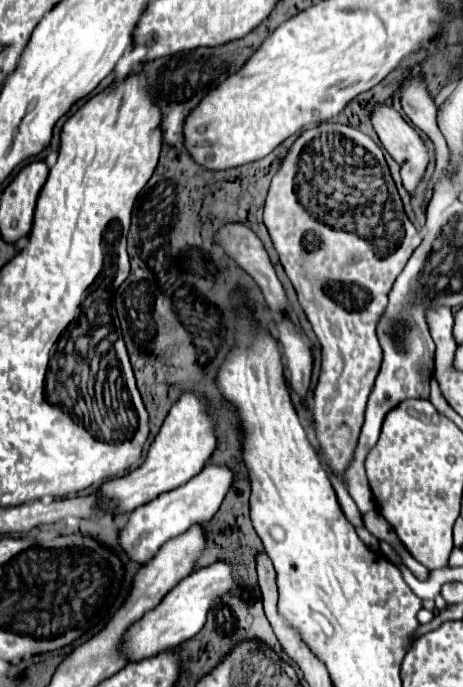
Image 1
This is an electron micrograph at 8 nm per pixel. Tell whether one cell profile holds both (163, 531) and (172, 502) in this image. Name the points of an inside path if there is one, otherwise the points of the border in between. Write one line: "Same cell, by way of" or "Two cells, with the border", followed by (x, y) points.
Same cell, by way of (168, 517)

